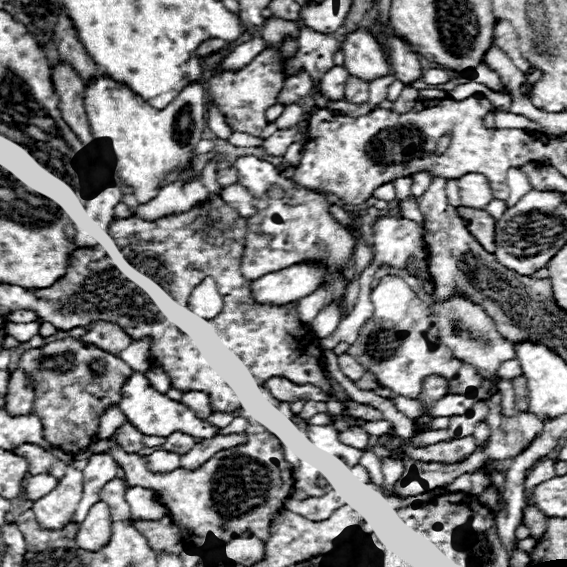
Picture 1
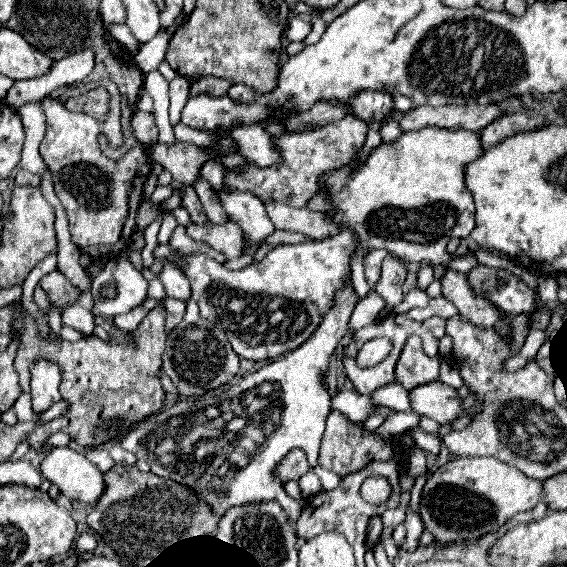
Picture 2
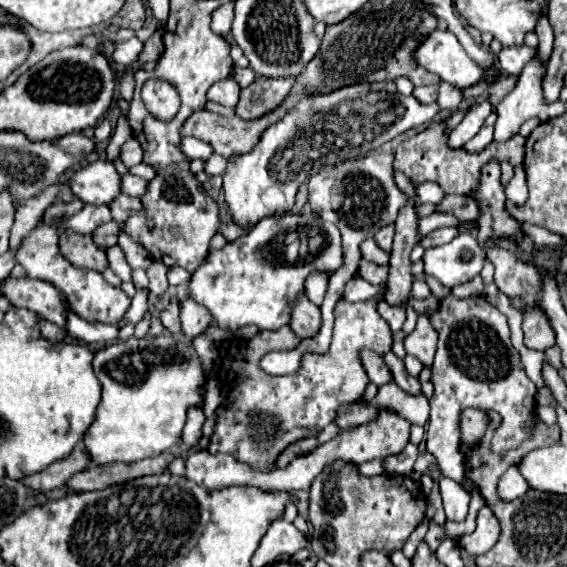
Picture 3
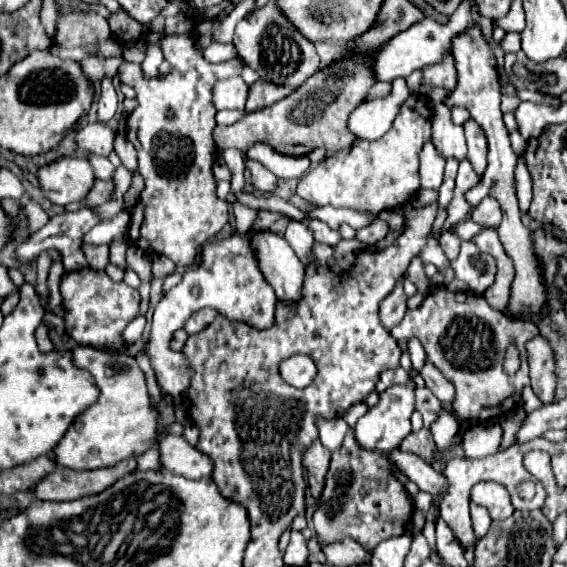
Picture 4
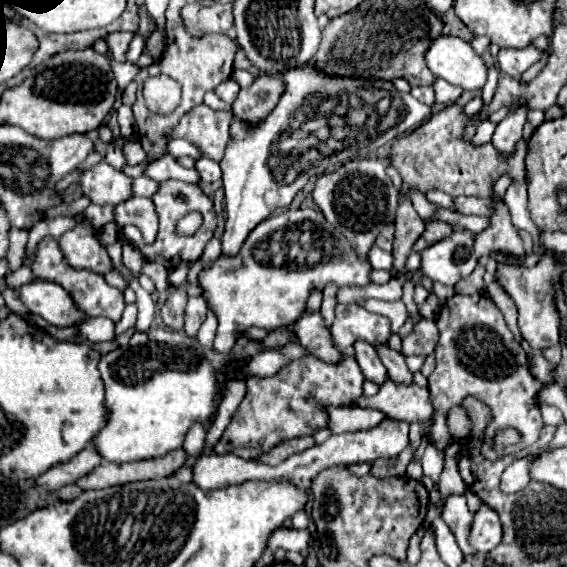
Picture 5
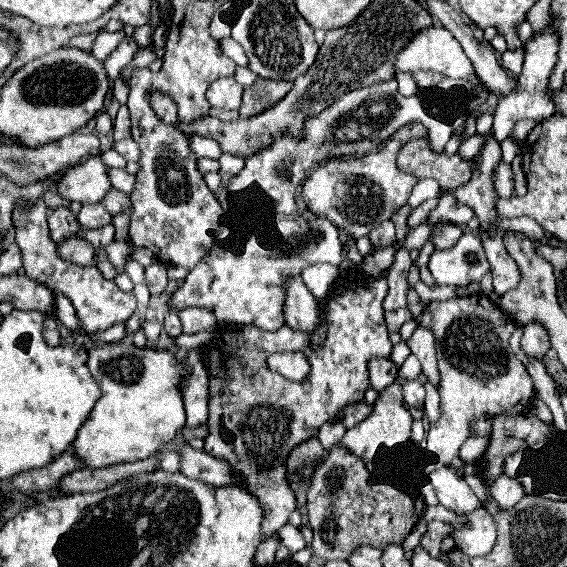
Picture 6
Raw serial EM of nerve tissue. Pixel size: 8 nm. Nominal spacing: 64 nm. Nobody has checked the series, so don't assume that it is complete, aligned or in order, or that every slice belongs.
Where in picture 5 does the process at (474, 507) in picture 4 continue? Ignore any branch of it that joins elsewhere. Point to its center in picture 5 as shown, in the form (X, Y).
(459, 518)

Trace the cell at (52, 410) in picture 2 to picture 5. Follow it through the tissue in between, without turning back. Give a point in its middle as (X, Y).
(484, 134)

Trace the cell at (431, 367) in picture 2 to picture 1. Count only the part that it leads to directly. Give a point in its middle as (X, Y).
(355, 91)

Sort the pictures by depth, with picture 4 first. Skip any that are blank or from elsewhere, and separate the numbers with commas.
4, 1, 6, 3, 5, 2

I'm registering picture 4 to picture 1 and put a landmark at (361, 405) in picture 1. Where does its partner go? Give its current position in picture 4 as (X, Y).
(418, 227)

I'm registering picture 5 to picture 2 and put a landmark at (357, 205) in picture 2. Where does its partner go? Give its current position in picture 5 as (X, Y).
(221, 371)

